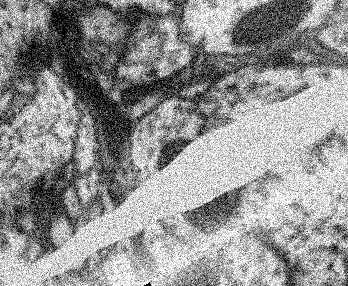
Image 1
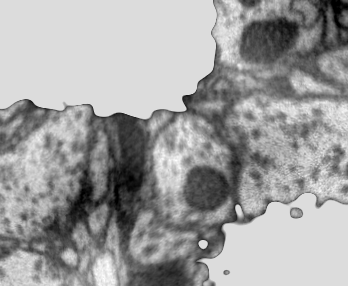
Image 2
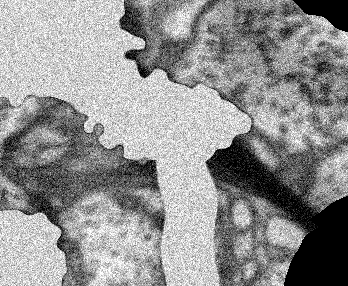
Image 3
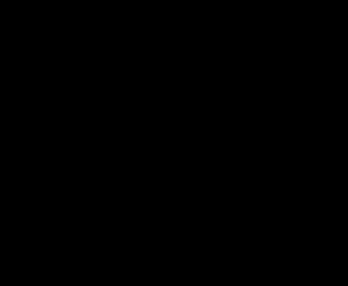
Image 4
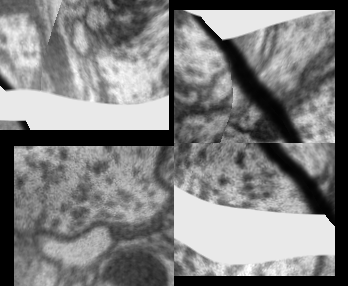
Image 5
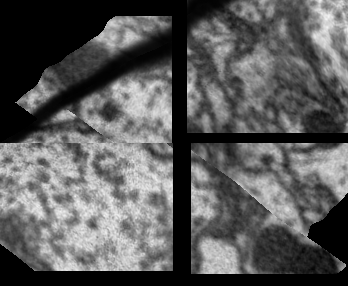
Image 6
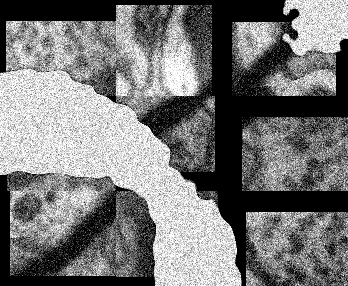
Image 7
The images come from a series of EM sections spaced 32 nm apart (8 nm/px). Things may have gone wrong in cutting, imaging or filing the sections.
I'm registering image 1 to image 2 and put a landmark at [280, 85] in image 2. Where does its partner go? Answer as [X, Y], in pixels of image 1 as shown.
[274, 59]

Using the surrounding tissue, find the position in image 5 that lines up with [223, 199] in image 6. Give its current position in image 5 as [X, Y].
[154, 219]

